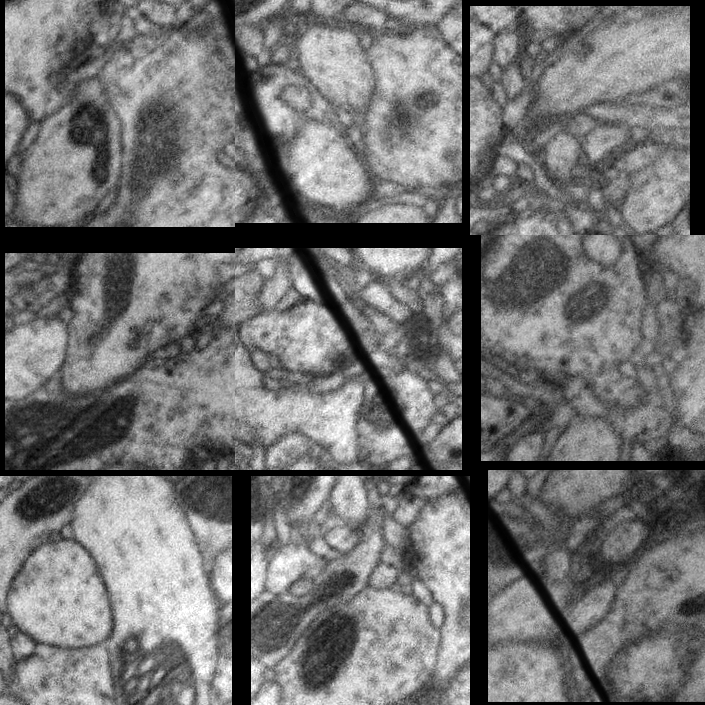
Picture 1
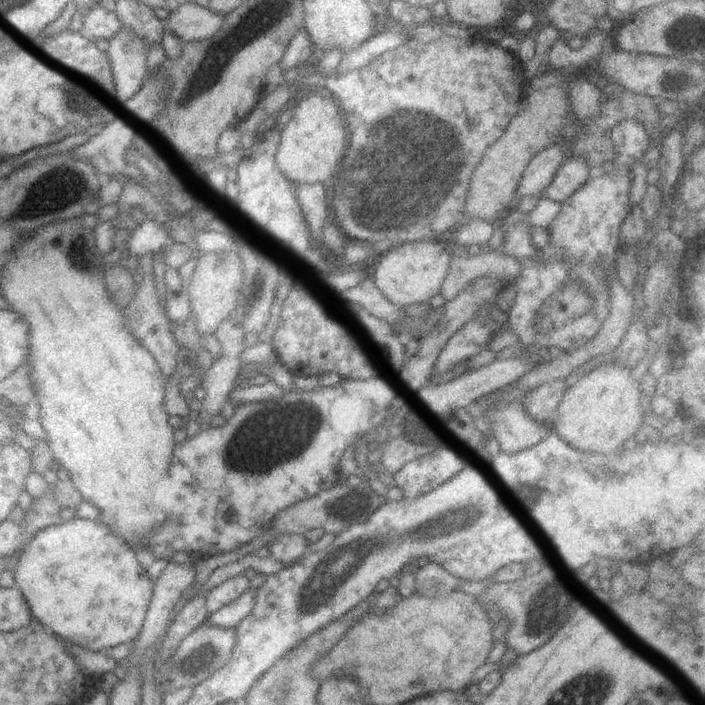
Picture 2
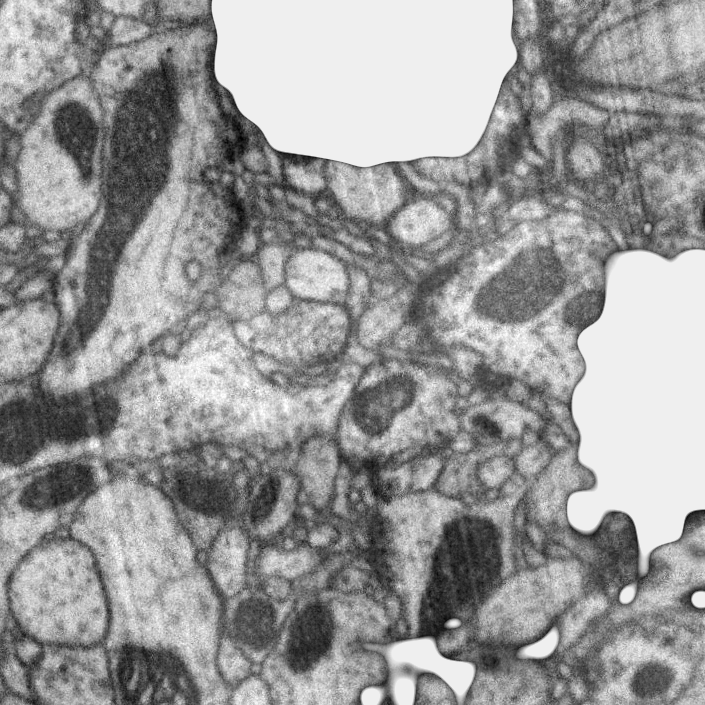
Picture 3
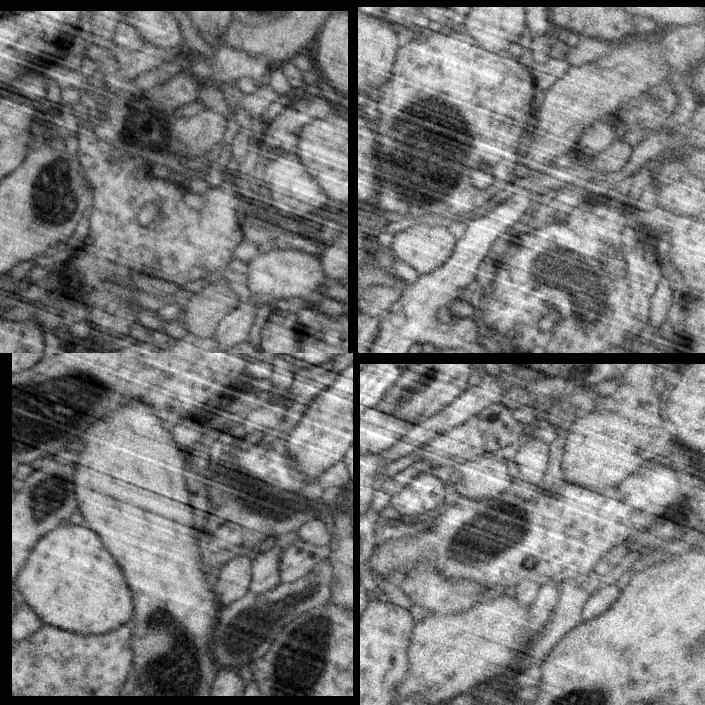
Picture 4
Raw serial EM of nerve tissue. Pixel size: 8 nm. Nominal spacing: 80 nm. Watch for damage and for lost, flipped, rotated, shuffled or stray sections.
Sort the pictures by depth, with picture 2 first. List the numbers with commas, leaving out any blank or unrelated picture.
2, 4, 1, 3

